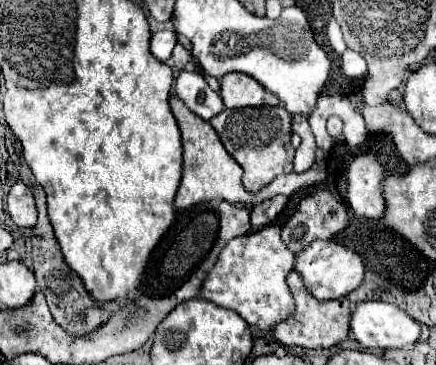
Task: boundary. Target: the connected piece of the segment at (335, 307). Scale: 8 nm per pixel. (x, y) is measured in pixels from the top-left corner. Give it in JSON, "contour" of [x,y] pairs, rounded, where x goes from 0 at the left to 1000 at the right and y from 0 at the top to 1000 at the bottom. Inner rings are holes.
{"contour":[[[677,737],[658,753],[658,781],[677,819],[677,852],[663,874],[622,896],[622,918],[631,923],[635,940],[686,945],[686,951],[704,951],[704,956],[755,956],[755,951],[796,929],[800,874],[805,874],[805,830],[796,814],[778,814],[778,819],[759,819],[759,825],[722,819],[704,797],[690,753],[681,753]]]}

